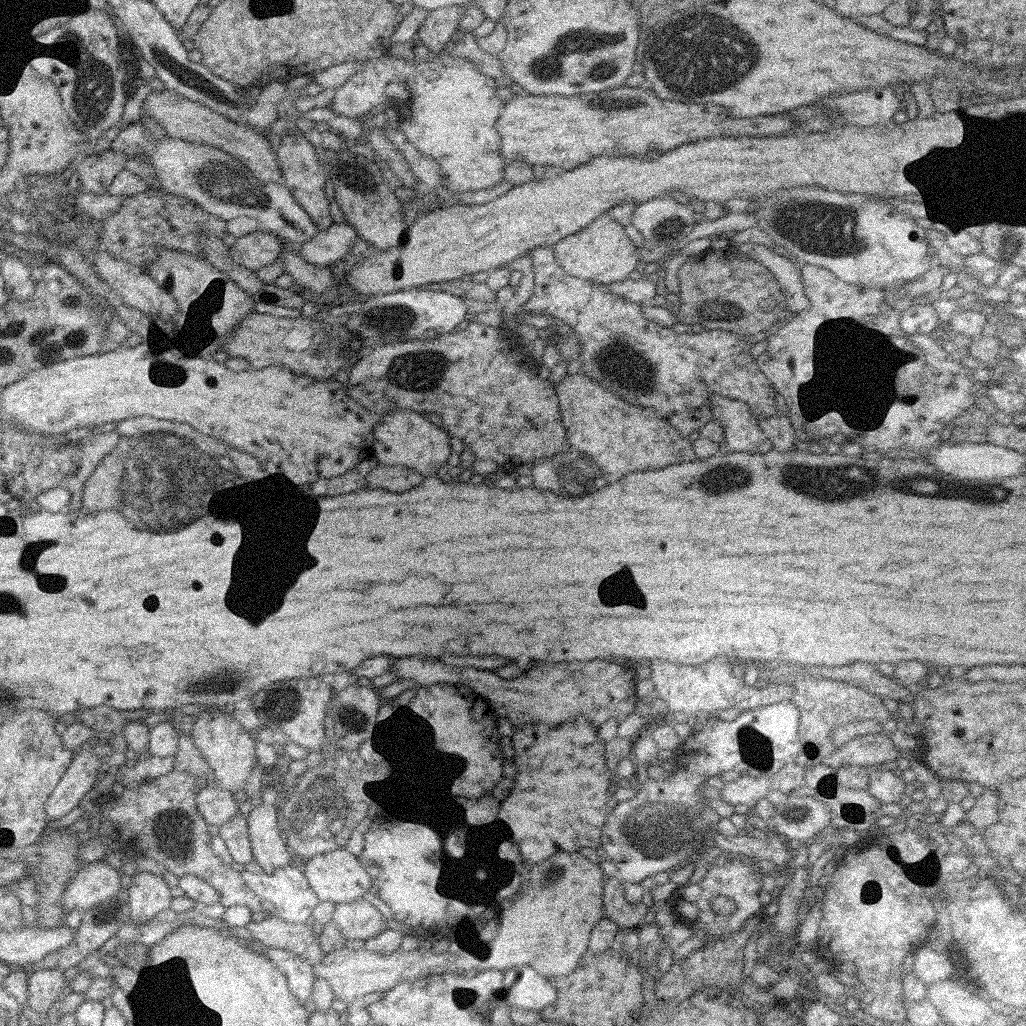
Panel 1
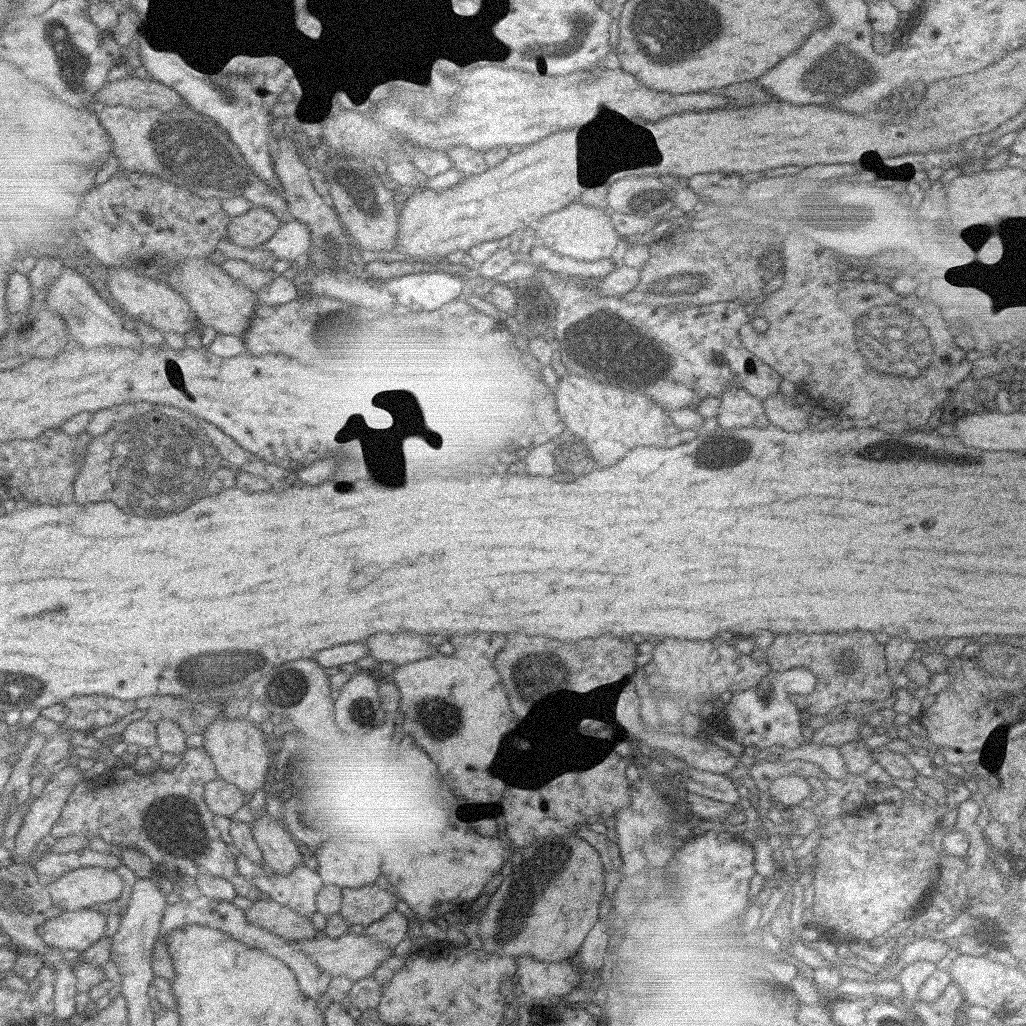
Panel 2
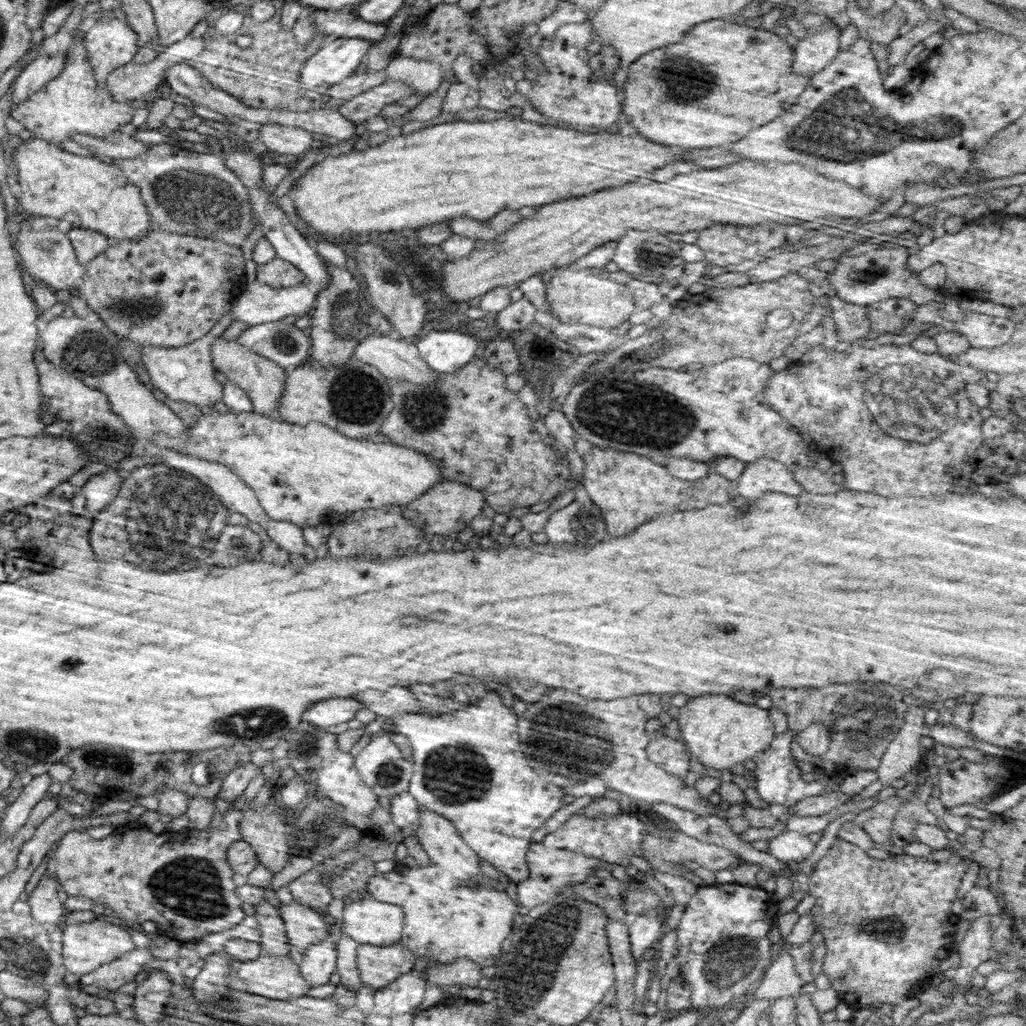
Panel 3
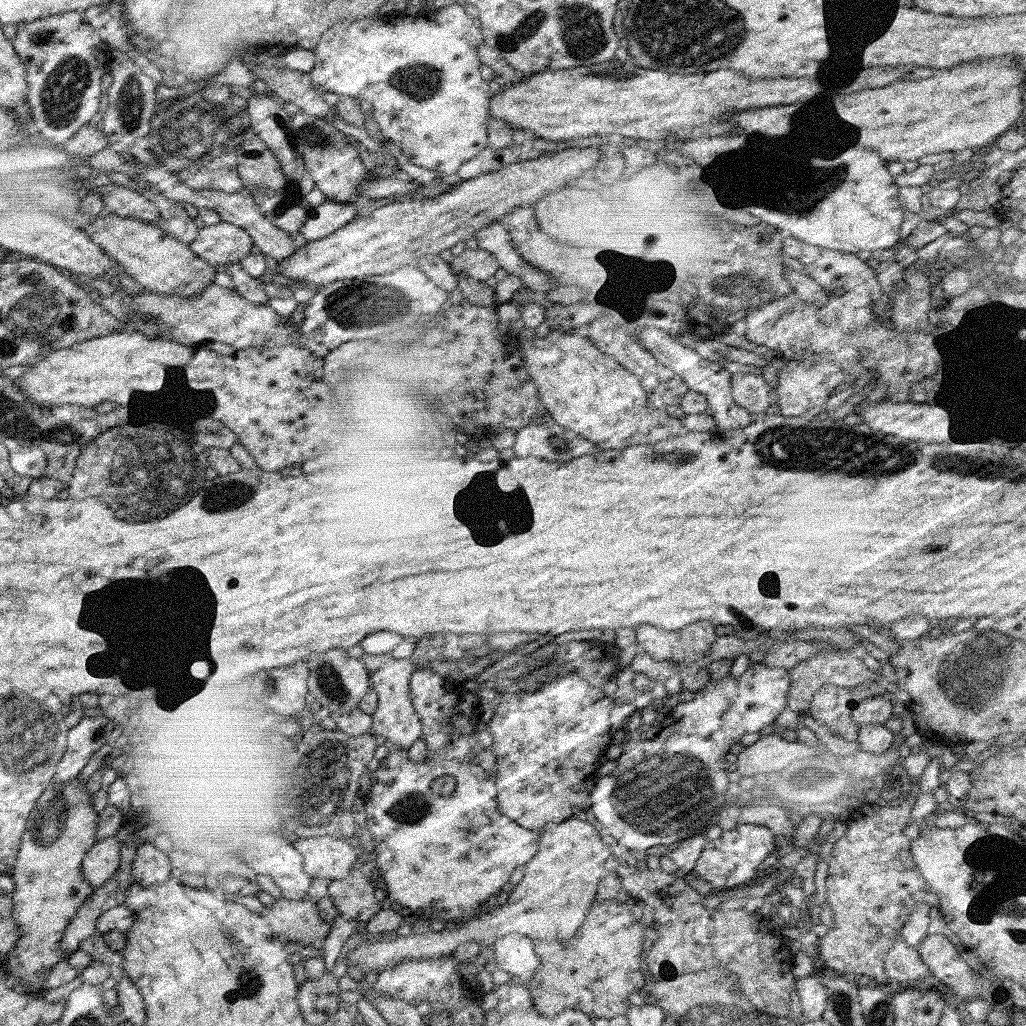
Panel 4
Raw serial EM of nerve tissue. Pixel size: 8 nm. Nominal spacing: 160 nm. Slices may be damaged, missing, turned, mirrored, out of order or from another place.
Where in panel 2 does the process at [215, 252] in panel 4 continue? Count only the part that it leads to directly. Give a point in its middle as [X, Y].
[257, 226]

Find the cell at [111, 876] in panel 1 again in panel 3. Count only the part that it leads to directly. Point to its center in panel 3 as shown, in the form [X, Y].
[87, 946]

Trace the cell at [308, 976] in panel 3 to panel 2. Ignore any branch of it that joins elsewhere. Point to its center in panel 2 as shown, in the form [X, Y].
[298, 890]

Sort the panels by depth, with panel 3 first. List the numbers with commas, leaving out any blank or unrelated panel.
3, 2, 1, 4

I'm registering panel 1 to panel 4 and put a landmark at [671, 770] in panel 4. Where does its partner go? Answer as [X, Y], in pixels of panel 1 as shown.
[674, 797]

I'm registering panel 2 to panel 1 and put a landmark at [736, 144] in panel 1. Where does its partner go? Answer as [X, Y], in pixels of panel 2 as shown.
[715, 116]

